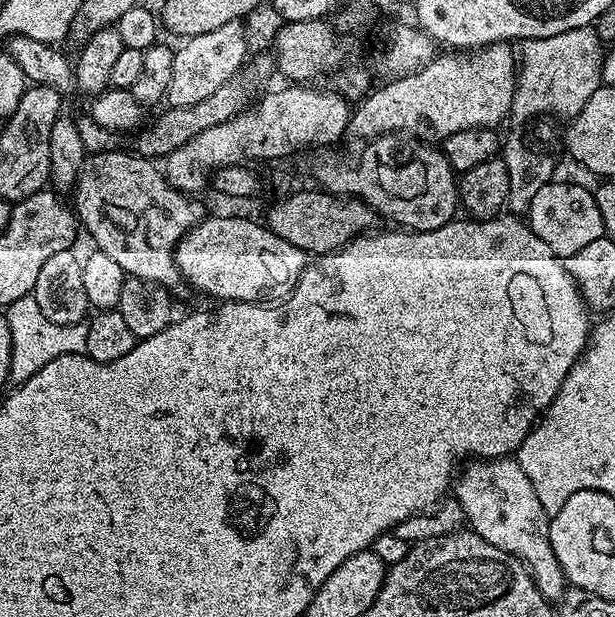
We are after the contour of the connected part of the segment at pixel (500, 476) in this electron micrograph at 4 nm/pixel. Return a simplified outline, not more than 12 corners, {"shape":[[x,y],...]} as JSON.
{"shape":[[512,457],[454,483],[467,526],[523,559],[542,597],[566,580],[550,516]]}

